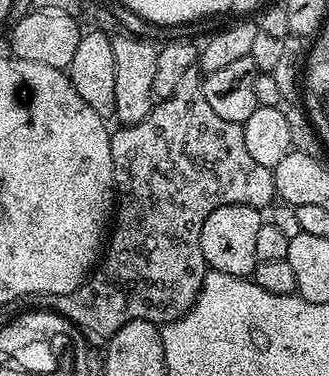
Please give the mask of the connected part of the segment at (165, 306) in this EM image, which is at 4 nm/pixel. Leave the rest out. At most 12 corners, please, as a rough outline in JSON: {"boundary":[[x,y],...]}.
{"boundary":[[192,70],[111,132],[117,207],[77,290],[24,296],[110,338],[181,318],[213,210],[274,171]]}

